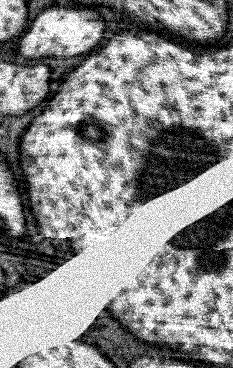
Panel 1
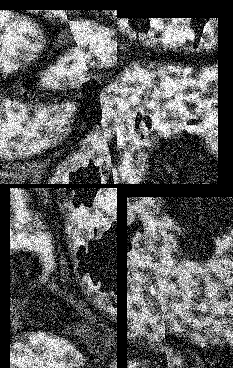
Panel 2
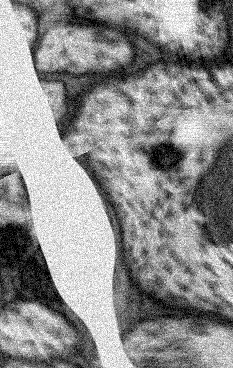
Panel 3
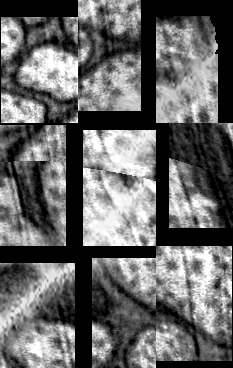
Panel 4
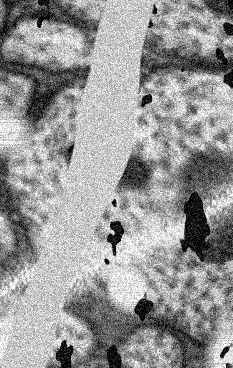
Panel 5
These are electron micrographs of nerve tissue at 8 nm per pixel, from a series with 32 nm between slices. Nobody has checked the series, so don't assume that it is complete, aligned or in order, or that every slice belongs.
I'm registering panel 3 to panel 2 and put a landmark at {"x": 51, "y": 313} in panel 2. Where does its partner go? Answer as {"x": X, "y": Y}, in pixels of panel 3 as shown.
{"x": 41, "y": 285}

